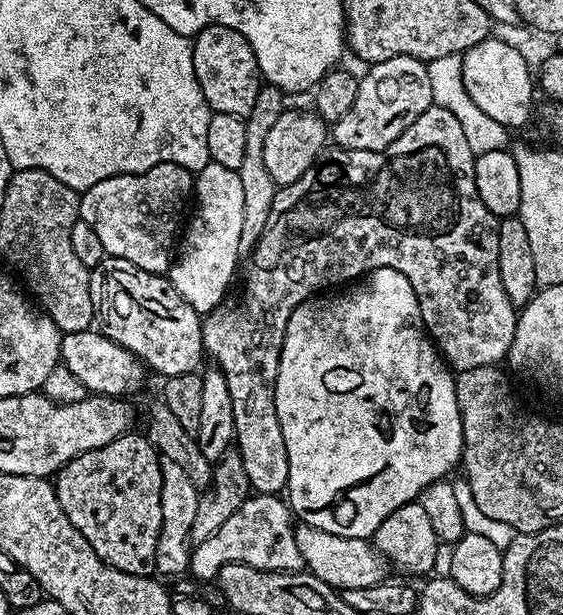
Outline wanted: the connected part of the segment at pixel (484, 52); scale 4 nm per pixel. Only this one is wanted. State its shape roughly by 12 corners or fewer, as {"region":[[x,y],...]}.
{"region":[[492,36],[462,60],[465,92],[508,128],[530,120],[533,70]]}

